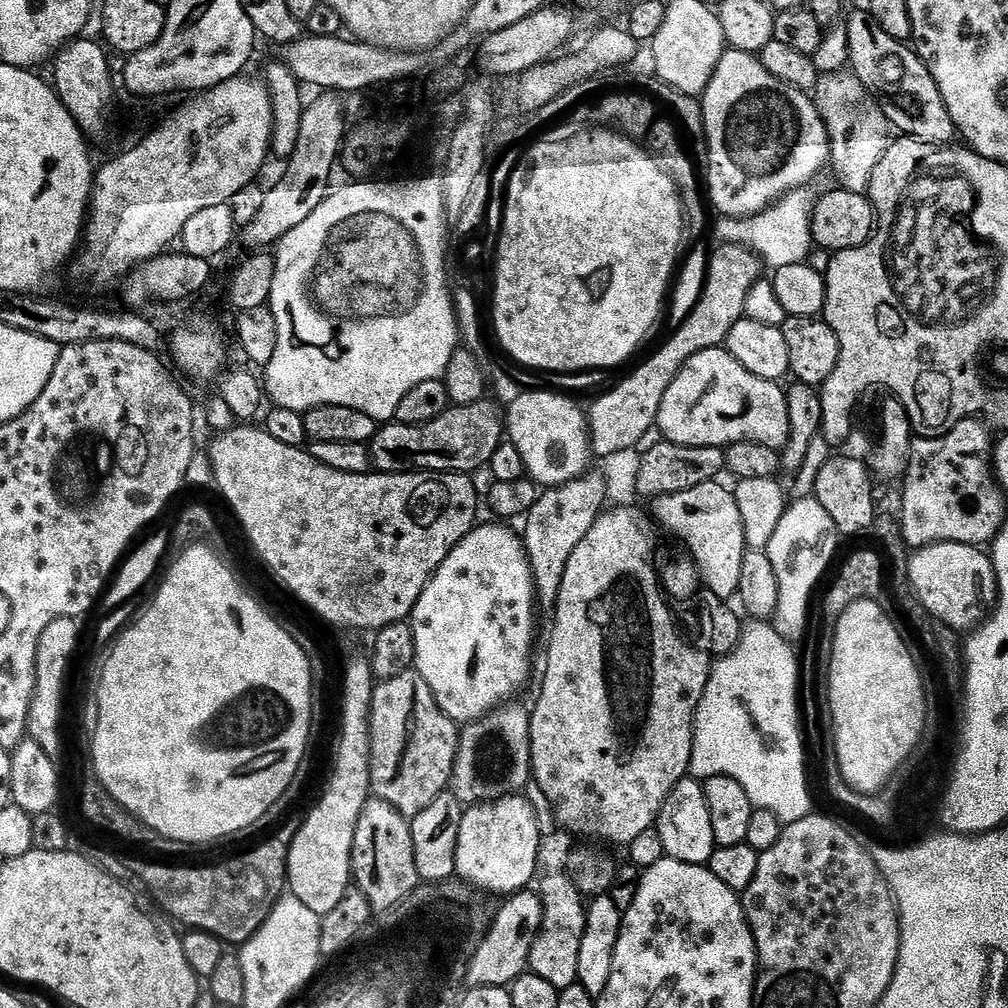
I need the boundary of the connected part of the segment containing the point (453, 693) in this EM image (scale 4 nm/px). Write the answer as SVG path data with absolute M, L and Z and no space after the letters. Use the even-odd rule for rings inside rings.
M488 524L485 528L473 527L472 531L466 534L466 538L462 538L462 542L458 542L454 550L450 550L442 566L438 566L438 570L433 574L426 590L422 590L422 598L418 598L416 609L412 611L410 617L416 647L415 671L419 672L420 677L430 686L441 710L457 722L483 720L490 712L499 709L505 702L511 701L508 699L527 682L528 675L532 672L532 639L536 636L536 600L538 601L536 581L532 579L532 564L528 561L528 549L524 547L523 539L517 533L515 536L508 529L511 527L496 524Z

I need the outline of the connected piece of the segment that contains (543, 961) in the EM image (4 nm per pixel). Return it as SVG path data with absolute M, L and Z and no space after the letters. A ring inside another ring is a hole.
M560 872L550 873L538 886L544 904L544 921L533 940L528 958L528 968L533 974L538 978L546 978L550 986L558 989L578 981L578 950L582 946L582 934L586 930L588 917L585 897L580 894L571 876Z

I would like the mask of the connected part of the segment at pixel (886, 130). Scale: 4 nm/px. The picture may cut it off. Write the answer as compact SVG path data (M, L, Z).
M848 70L825 75L821 79L816 92L816 103L820 116L827 126L830 139L830 166L836 170L839 187L850 193L866 194L874 168L881 161L892 140L888 120L879 107L870 101L868 93L855 73Z

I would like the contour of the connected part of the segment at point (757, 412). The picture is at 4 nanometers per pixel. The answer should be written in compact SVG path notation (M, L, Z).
M727 347L707 348L694 358L670 382L666 398L656 415L656 422L665 441L680 444L682 447L718 447L726 449L736 443L761 444L775 450L783 449L790 438L790 414L786 406L786 392L775 380L758 378L746 370L728 352Z

